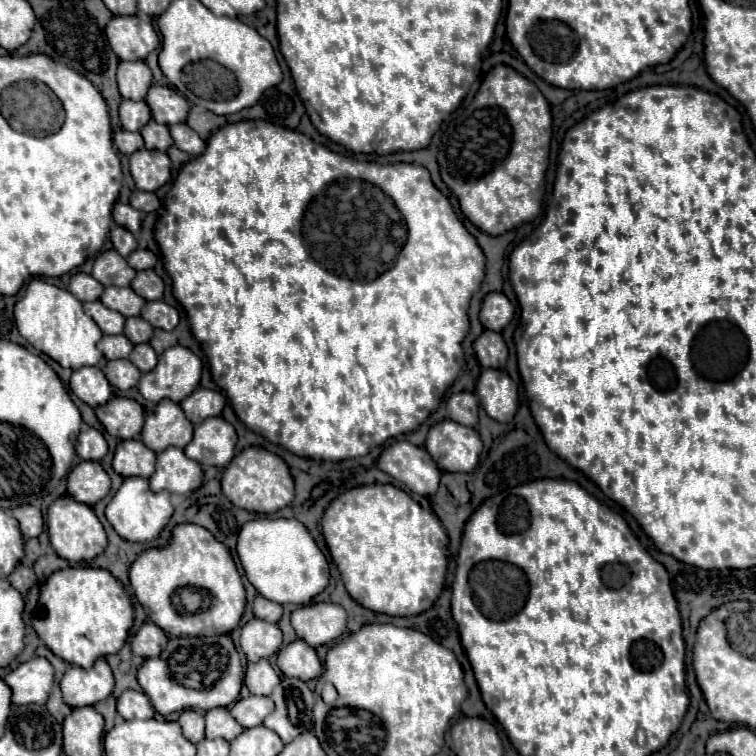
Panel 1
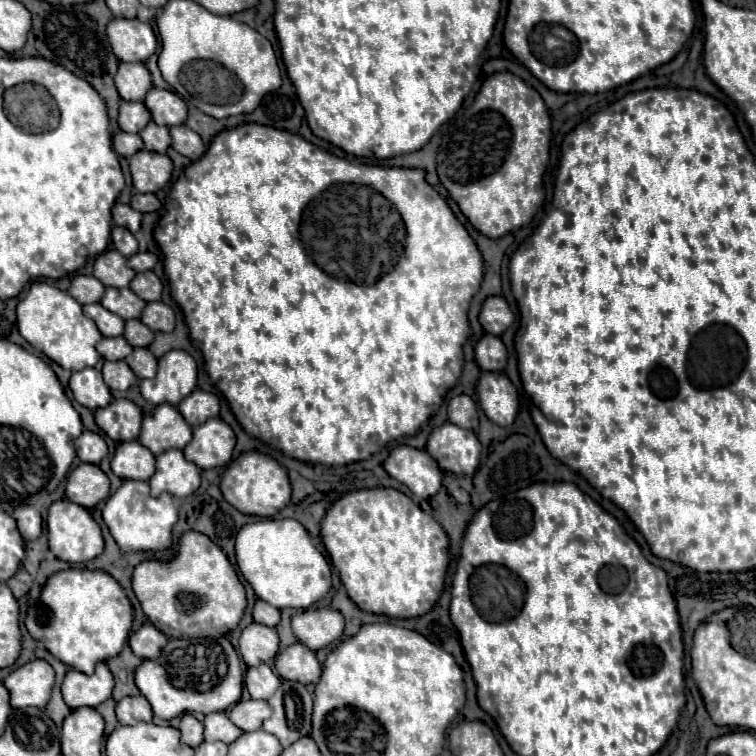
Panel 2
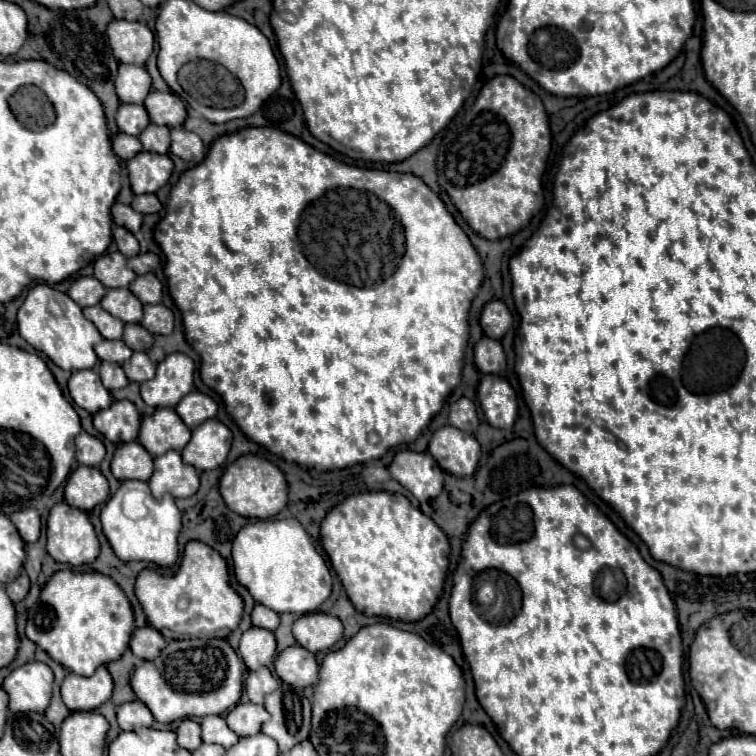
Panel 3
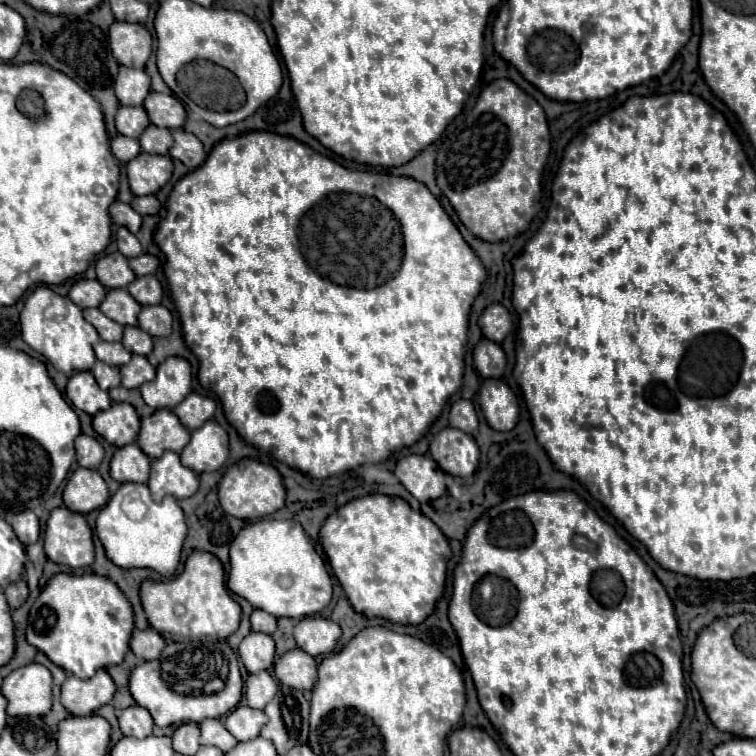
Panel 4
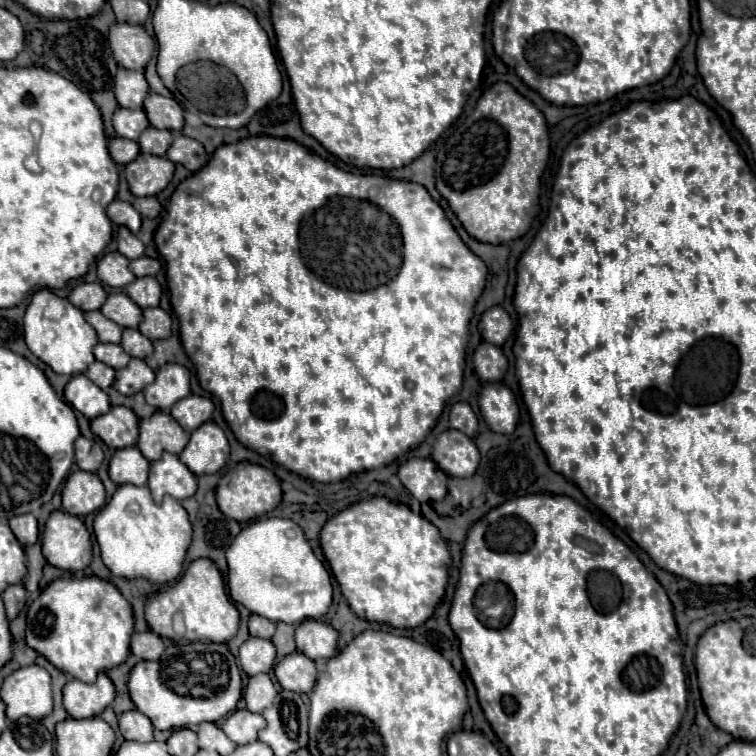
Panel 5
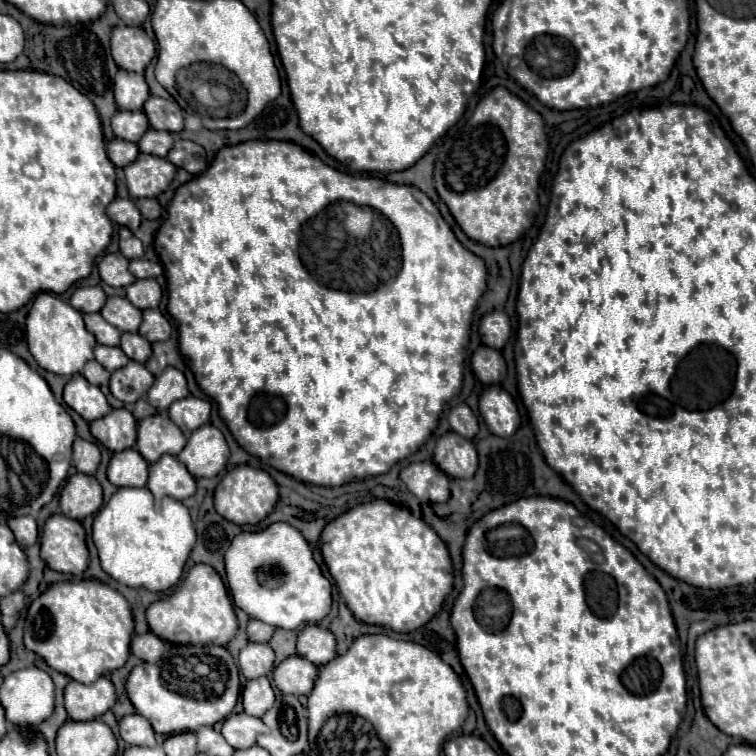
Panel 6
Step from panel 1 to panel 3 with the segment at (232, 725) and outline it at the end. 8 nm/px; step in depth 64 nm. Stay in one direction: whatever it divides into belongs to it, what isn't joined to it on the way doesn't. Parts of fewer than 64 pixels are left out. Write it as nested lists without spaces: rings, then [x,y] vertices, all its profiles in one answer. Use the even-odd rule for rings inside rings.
[[[206,716],[202,718],[202,742],[204,744],[220,744],[226,750],[232,748],[240,738],[228,728],[222,716]]]

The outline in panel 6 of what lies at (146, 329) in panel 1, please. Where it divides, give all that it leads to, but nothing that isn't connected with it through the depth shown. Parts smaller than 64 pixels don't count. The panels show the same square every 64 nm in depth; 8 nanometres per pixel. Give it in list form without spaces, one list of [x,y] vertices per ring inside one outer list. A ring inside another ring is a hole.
[[[124,332],[124,334],[122,334],[120,348],[122,348],[122,352],[124,352],[130,360],[140,362],[140,364],[144,364],[144,362],[152,356],[152,346],[150,346],[150,342],[144,340],[138,332]]]

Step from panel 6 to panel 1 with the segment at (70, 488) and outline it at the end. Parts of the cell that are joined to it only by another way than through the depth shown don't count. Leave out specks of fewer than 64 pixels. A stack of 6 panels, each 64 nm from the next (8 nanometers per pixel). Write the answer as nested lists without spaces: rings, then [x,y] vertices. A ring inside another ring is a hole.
[[[80,462],[68,474],[68,496],[76,502],[94,506],[110,492],[110,478],[98,462]]]

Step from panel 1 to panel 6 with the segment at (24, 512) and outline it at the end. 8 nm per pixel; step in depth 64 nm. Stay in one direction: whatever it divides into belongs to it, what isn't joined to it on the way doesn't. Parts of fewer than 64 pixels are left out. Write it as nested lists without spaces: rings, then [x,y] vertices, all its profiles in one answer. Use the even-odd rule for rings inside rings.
[[[18,516],[16,520],[8,520],[8,526],[22,548],[32,546],[38,540],[38,528],[32,516]]]

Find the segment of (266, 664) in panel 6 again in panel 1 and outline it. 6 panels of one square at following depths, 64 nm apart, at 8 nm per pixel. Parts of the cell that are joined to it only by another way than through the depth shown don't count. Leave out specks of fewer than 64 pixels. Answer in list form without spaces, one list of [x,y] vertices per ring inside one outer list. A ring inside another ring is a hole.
[[[254,618],[242,628],[240,648],[250,662],[274,656],[280,650],[280,646],[282,646],[282,636],[276,624],[268,624],[266,620]]]

